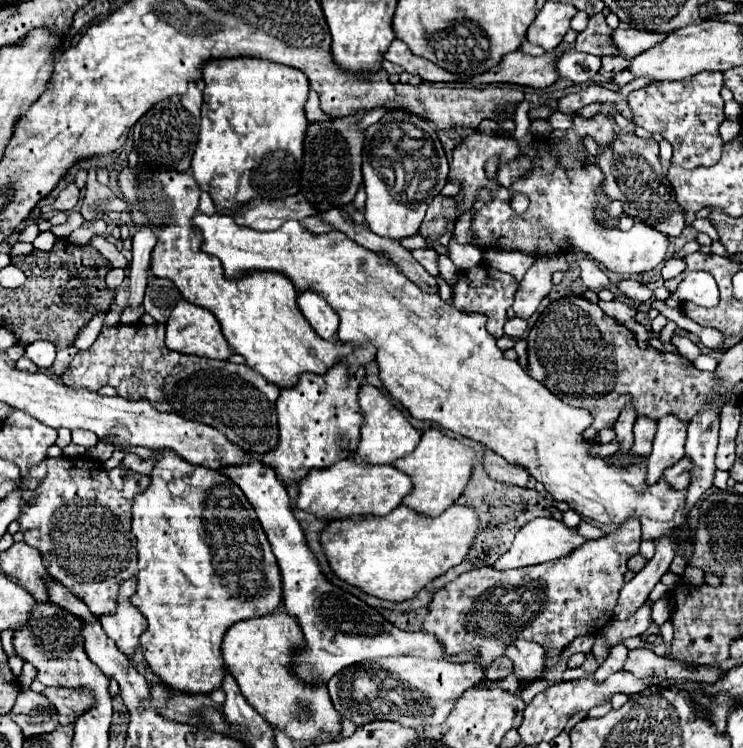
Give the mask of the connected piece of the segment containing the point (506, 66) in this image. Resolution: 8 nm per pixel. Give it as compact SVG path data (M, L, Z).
M515 51L503 57L503 61L487 71L485 75L473 77L467 81L467 85L489 85L489 83L511 83L521 87L533 87L533 89L545 89L551 87L557 79L557 59L561 53L545 53L541 57L531 57L527 53Z

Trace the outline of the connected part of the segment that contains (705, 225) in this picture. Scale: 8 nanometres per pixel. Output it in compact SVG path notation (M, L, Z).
M695 219L691 225L693 225L693 229L701 231L701 233L707 233L713 241L719 241L719 233L717 233L717 229L713 227L711 221L707 221L707 219Z

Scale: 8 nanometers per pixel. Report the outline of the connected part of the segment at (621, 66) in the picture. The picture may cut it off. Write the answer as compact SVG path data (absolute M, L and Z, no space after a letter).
M603 57L603 67L599 71L603 81L611 81L617 73L625 71L629 67L627 59L617 59L617 57Z

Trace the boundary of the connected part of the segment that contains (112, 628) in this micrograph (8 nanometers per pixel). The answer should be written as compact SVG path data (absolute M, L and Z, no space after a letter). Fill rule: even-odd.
M135 577L125 581L119 591L119 607L115 615L103 615L99 621L105 633L117 643L119 651L131 657L139 645L139 637L145 631L145 617L131 605L131 595L135 593L137 581Z

